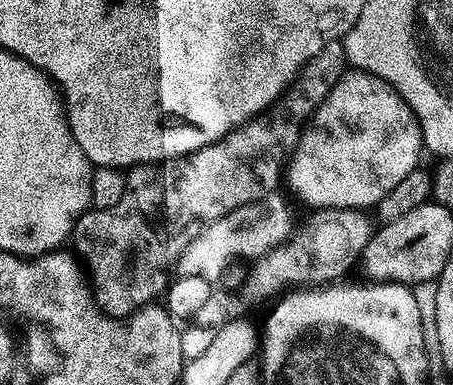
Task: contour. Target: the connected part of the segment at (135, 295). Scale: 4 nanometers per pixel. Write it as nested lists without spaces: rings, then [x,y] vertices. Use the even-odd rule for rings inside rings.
[[[342,39],[329,42],[300,70],[294,84],[267,111],[235,128],[225,139],[193,154],[165,160],[161,164],[136,164],[126,173],[125,194],[121,194],[117,206],[91,208],[84,212],[72,228],[69,240],[72,245],[75,243],[74,251],[85,265],[95,305],[106,316],[116,318],[129,317],[141,308],[154,305],[158,301],[155,299],[158,296],[160,299],[169,287],[167,271],[178,265],[185,249],[197,238],[200,226],[217,222],[225,218],[225,214],[246,204],[255,206],[266,201],[274,193],[271,191],[278,186],[279,180],[281,184],[284,179],[285,169],[315,111],[325,98],[329,98],[329,90],[337,86],[348,68]]]

